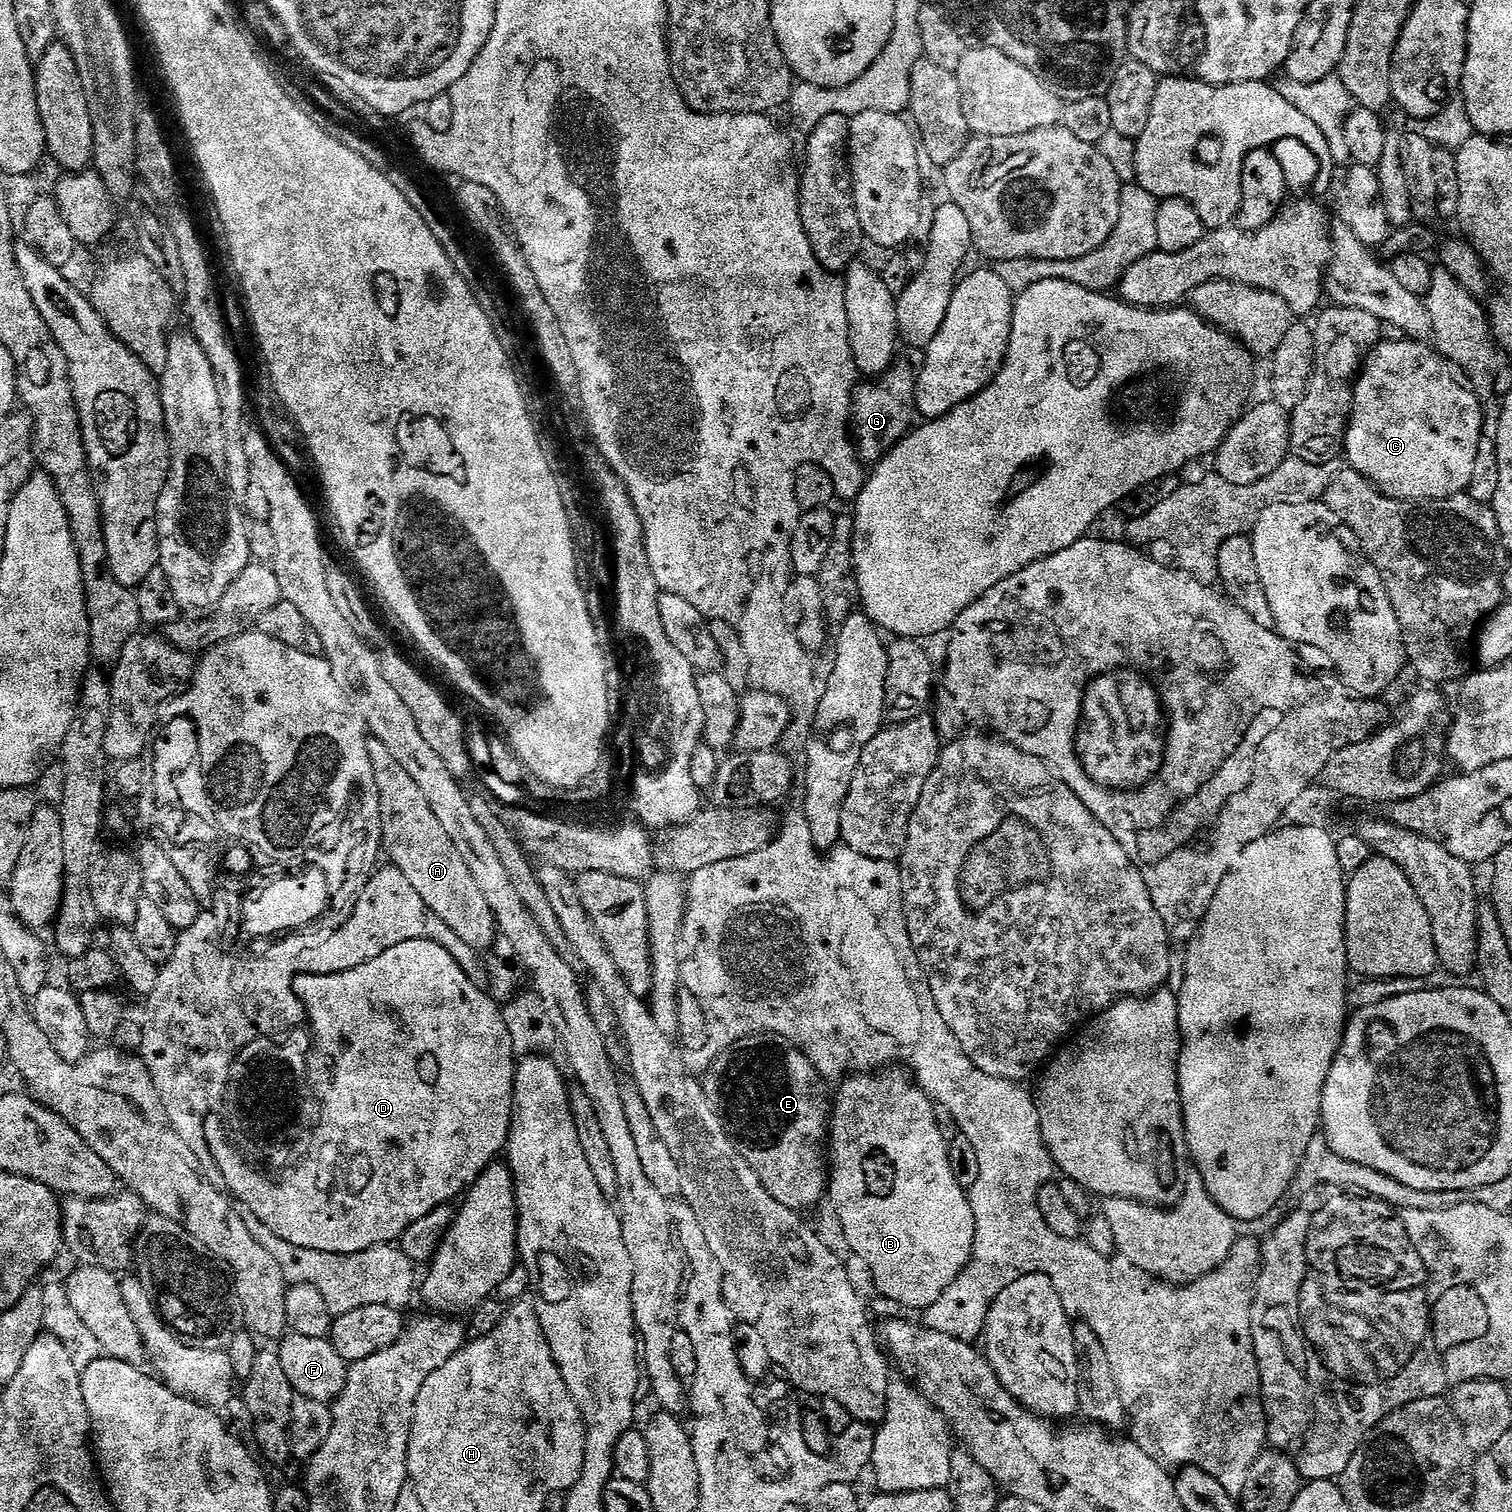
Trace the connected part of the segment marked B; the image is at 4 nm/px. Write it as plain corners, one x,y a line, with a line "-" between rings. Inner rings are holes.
892,1066
879,1074
852,1074
839,1085
840,1093
835,1093
830,1117
830,1175
828,1178
827,1199
832,1199
832,1208
840,1219
840,1228
844,1231
844,1240
856,1251
856,1256
872,1271
872,1280
876,1288
888,1300
901,1304
904,1308
920,1308
926,1310
962,1274
962,1270
970,1262
972,1247
976,1237
976,1223
972,1207
968,1201
968,1192
958,1182
954,1182
954,1174
950,1171
948,1142
942,1140
938,1130
932,1100
922,1091
919,1084
903,1067

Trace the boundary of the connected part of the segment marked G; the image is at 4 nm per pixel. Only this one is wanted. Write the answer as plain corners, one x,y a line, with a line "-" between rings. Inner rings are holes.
893,363
881,376
861,383
852,393
852,419
850,431
861,461
879,462
894,445
913,431
912,419
917,419
917,369
908,364

